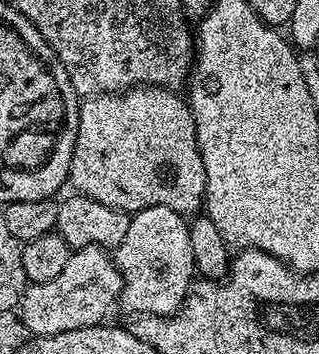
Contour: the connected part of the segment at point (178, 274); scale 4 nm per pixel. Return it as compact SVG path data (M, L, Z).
M156 206L143 208L129 219L127 236L123 236L123 244L115 248L117 271L121 273L120 305L126 306L130 315L164 314L166 316L176 312L185 303L189 295L191 283L195 278L193 257L191 256L191 236L189 222L179 213L171 212L171 208Z

